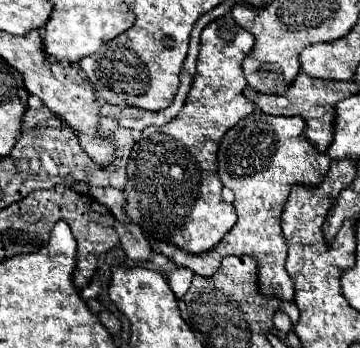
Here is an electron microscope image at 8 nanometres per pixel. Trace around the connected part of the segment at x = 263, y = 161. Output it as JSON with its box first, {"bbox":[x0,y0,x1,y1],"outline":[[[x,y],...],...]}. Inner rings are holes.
{"bbox":[157,109,331,301],"outline":[[[259,109],[231,127],[219,143],[217,165],[221,183],[235,193],[233,207],[239,217],[235,227],[215,249],[203,255],[191,255],[165,243],[159,243],[157,251],[175,265],[187,267],[201,277],[213,275],[219,269],[221,259],[227,255],[249,255],[257,261],[257,283],[261,295],[293,301],[293,281],[285,271],[287,245],[281,233],[281,211],[293,185],[319,185],[331,165],[331,159],[307,141],[303,127],[305,123],[301,117],[273,117],[261,113]]]}

